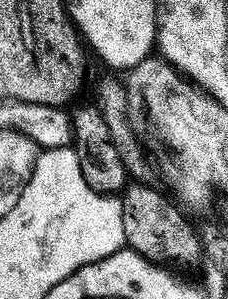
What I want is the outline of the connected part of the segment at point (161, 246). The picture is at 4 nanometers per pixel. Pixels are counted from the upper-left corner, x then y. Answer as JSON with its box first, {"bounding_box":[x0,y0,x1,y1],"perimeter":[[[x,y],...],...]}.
{"bounding_box":[121,180,203,264],"perimeter":[[[134,180],[121,191],[122,219],[126,246],[155,264],[170,262],[194,262],[203,257],[202,238],[189,222],[187,211],[169,193],[146,186],[145,181]]]}

